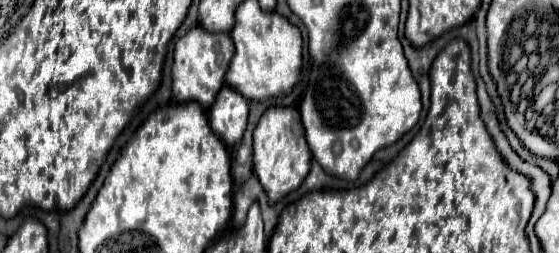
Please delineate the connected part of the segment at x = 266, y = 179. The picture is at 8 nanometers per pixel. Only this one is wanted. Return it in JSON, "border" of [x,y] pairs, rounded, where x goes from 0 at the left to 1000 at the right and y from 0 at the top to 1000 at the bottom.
{"border":[[[483,423],[462,478],[454,518],[454,684],[462,692],[483,802],[494,802],[501,779],[533,747],[555,668],[558,605],[551,589],[544,502],[537,478],[537,447],[526,423]]]}

